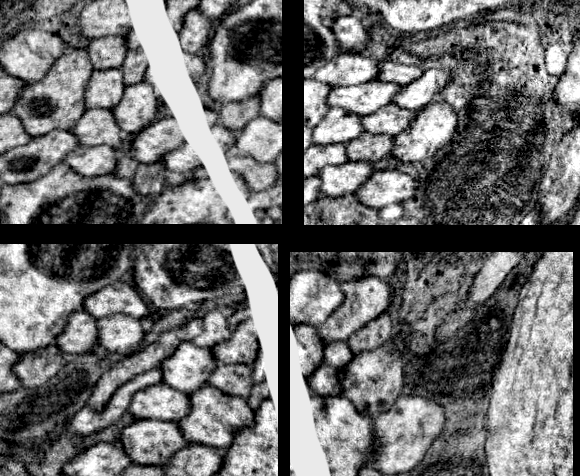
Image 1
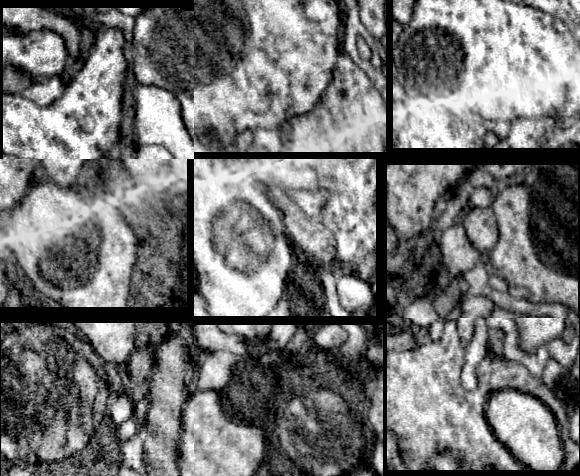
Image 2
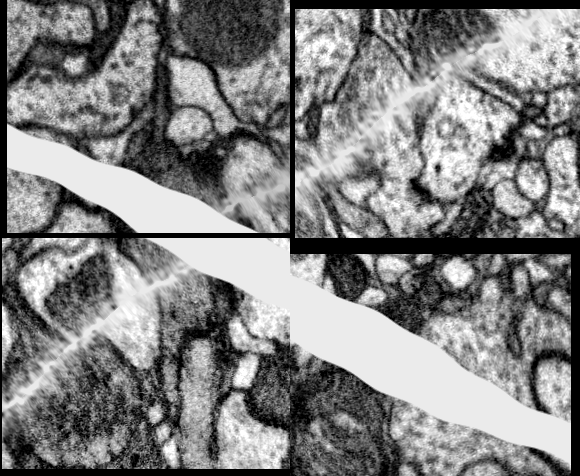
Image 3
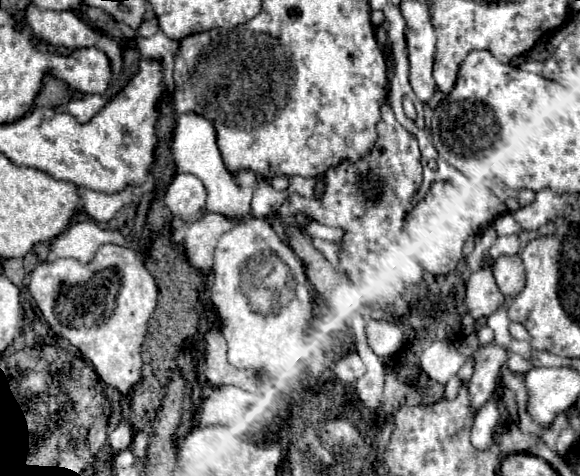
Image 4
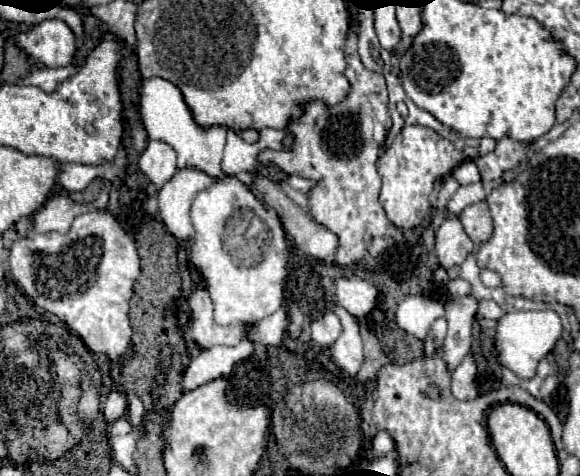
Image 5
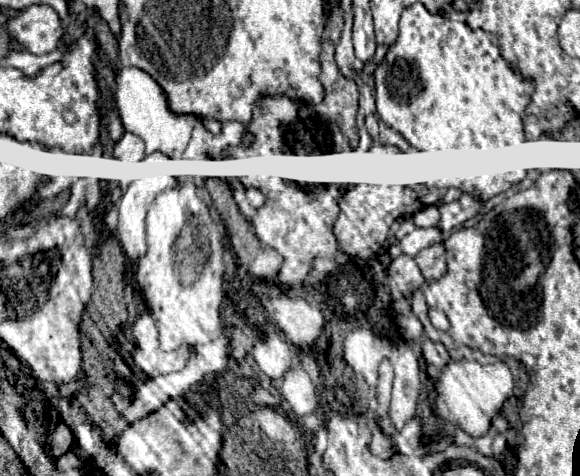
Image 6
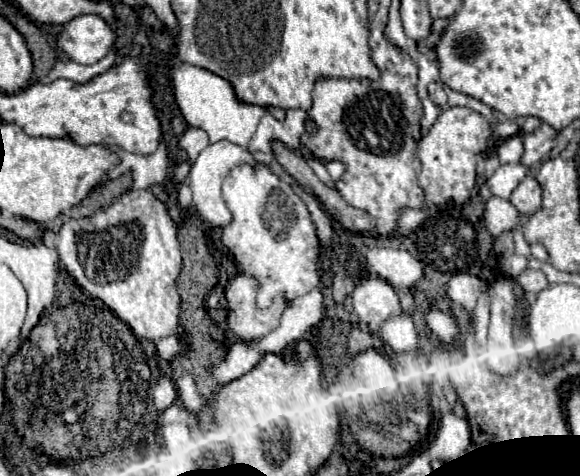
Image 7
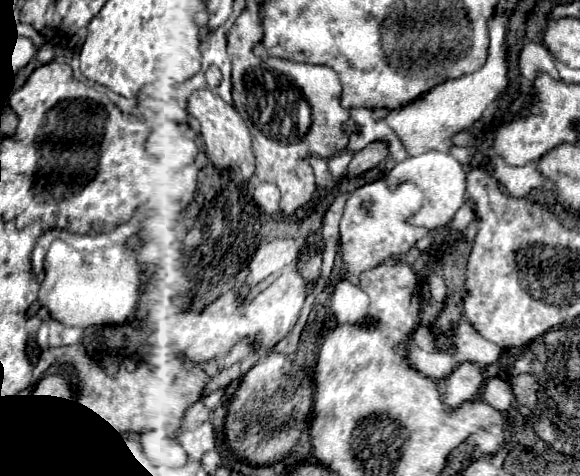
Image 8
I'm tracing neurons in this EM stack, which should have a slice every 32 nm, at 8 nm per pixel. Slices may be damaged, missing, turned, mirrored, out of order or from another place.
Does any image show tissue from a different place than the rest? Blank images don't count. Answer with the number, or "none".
1

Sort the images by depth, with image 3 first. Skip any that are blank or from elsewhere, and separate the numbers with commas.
3, 2, 4, 5, 6, 7, 8

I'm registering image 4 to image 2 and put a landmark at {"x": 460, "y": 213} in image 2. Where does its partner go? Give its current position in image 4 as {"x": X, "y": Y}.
{"x": 488, "y": 259}

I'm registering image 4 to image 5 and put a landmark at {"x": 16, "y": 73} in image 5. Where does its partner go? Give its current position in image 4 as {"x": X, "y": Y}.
{"x": 51, "y": 98}

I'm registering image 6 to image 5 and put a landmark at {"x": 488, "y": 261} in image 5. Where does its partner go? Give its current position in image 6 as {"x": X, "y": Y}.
{"x": 437, "y": 302}

